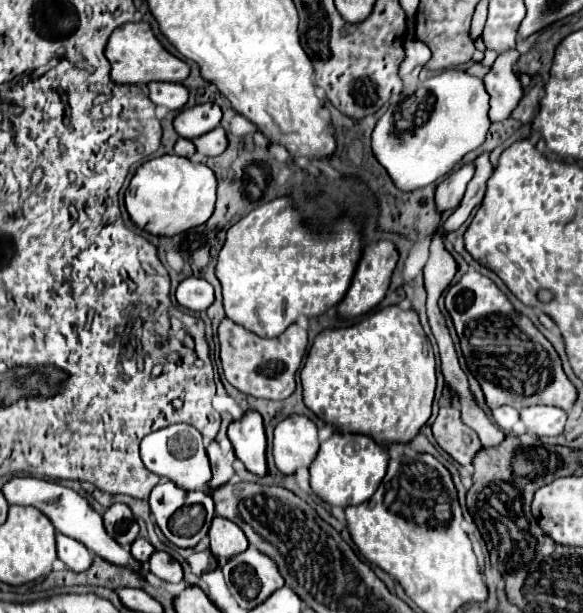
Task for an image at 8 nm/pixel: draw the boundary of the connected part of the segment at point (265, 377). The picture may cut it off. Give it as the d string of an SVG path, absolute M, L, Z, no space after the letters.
M223 318L217 328L217 336L219 336L219 348L221 348L219 354L223 372L231 386L235 386L243 394L269 400L283 400L293 394L295 374L301 366L309 342L307 330L293 324L277 338L259 338L257 334L245 330L243 326L237 326L229 318Z

